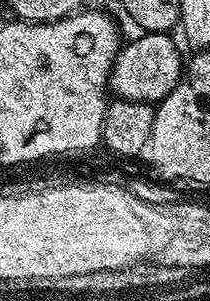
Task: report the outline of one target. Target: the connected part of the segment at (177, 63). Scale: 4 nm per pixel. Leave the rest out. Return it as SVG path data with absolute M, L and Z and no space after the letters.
M143 32L142 37L121 46L110 72L109 92L124 101L144 101L157 103L163 101L180 83L184 72L184 56L178 50L170 33Z

